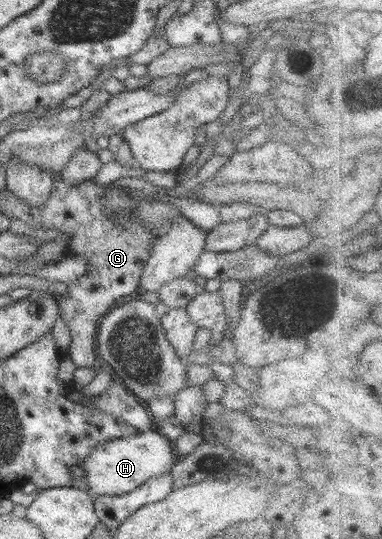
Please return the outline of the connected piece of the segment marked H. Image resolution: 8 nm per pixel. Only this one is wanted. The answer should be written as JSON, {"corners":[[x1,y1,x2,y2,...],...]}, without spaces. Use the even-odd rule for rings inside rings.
{"corners":[[150,429,98,444,80,466,86,472,84,480,94,496,117,496,130,493,151,477,170,472,177,460,174,444,166,436]]}

